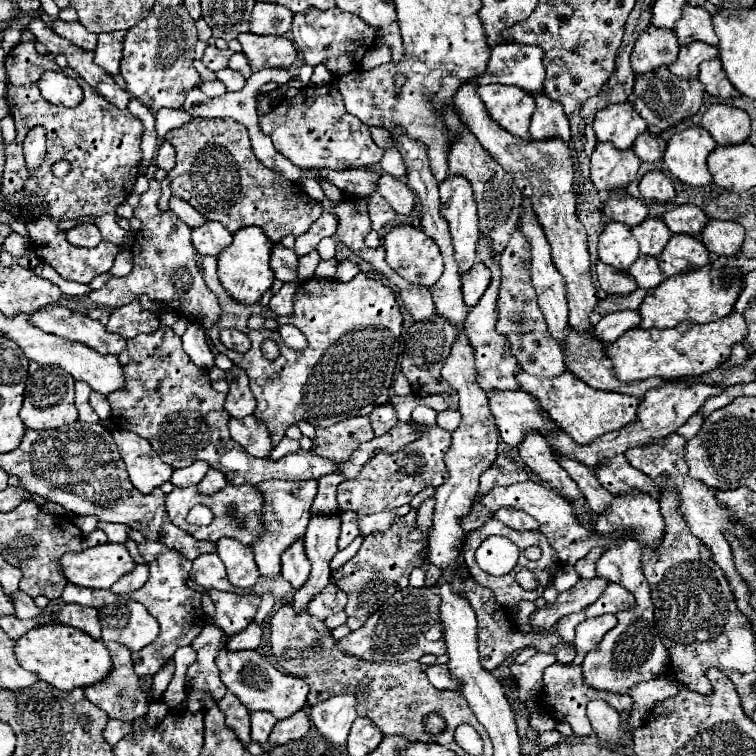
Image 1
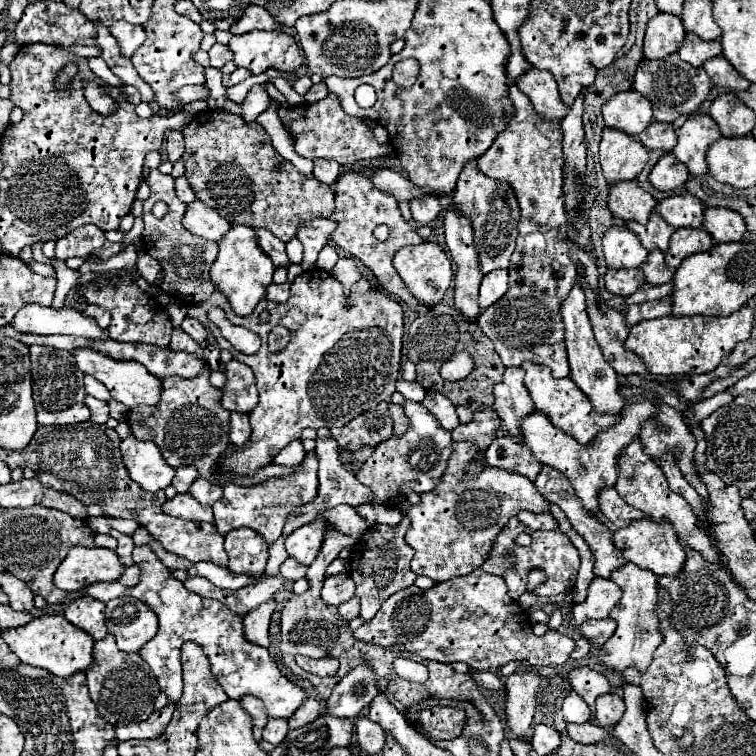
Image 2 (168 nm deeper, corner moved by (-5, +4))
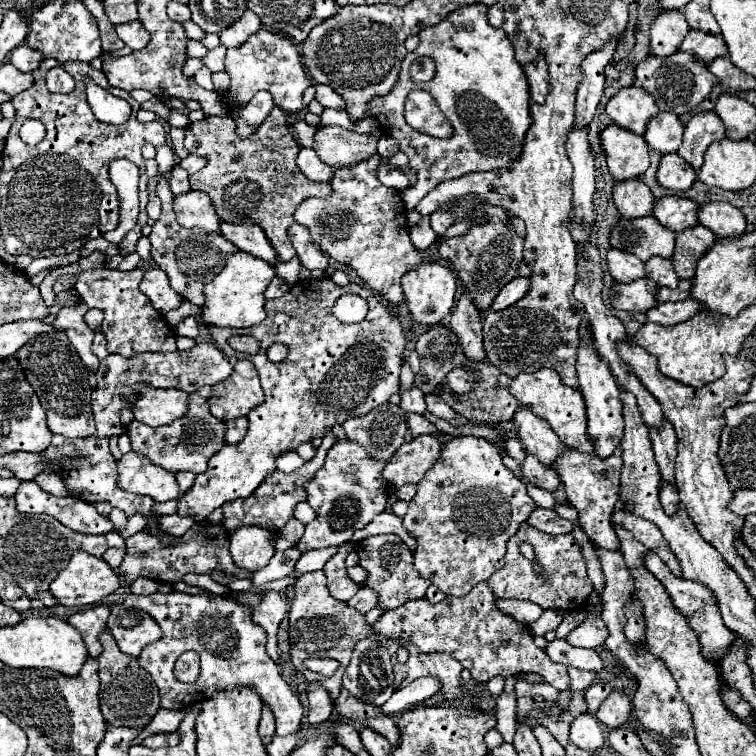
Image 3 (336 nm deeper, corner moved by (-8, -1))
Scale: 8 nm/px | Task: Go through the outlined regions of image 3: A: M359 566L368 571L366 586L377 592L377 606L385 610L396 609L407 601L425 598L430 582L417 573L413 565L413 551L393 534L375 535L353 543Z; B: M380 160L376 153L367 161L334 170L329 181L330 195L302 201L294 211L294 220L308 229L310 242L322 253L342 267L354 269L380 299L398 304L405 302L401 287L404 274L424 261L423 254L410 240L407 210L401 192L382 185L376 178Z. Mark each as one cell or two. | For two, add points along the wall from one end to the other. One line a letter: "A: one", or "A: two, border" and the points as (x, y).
A: one
B: one

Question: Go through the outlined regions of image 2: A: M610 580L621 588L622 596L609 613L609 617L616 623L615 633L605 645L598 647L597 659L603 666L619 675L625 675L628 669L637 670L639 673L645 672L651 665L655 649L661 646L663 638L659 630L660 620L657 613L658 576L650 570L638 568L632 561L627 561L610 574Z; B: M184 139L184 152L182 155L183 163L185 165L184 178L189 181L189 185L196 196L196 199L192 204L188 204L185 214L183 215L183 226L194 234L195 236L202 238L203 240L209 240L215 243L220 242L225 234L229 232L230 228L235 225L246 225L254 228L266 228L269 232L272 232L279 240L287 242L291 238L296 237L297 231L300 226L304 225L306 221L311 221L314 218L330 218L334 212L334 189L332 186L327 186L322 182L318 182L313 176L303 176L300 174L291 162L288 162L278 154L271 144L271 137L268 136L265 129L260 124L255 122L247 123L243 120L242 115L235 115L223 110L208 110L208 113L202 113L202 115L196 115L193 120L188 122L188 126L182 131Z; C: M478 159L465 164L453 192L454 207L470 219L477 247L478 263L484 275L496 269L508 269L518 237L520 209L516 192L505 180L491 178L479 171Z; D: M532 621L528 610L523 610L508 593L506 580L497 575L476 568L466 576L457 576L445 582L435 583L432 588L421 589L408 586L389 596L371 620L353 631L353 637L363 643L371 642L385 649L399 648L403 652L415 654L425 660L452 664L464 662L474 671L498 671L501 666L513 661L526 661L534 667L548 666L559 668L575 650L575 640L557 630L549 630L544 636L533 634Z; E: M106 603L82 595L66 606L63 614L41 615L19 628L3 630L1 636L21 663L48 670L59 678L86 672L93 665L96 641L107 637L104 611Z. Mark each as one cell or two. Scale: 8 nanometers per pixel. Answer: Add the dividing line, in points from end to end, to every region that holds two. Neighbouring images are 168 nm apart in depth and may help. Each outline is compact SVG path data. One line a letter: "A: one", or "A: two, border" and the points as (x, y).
A: one
B: two, border (196, 199), (198, 198), (208, 204), (232, 225)
C: one
D: one
E: two, border (63, 614), (69, 622), (86, 631), (95, 641)

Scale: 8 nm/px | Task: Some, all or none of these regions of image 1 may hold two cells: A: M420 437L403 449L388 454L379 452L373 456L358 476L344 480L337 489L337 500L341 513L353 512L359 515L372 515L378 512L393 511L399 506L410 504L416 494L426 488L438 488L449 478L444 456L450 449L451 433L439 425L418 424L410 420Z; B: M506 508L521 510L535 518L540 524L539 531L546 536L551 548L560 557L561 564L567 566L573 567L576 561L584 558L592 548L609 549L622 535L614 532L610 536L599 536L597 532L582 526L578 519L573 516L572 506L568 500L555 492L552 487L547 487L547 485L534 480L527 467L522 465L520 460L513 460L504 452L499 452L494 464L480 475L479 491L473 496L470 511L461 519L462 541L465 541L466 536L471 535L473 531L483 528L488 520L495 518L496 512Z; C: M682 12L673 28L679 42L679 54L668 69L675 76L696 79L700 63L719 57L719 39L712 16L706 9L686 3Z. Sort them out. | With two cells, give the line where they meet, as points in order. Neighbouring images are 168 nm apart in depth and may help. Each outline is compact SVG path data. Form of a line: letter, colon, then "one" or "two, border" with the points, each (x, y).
A: one
B: two, border (532, 478), (509, 485), (494, 486), (483, 493), (479, 491)
C: two, border (716, 46), (695, 40), (679, 47)

